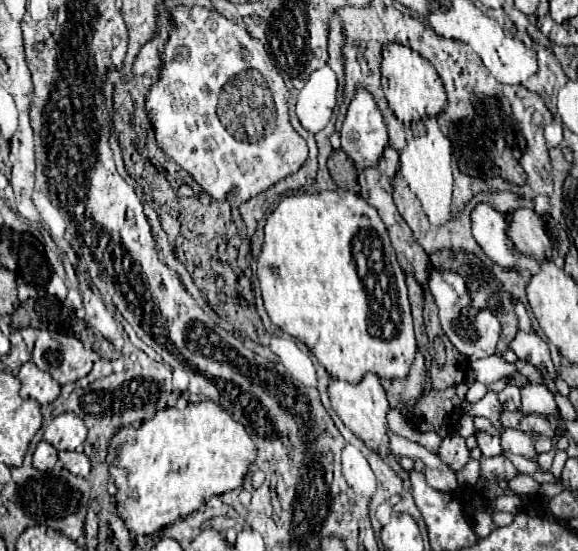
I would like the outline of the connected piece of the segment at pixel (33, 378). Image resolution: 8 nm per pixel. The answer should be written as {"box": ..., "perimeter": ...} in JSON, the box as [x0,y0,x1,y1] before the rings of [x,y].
{"box":[17,361,59,405],"perimeter":[[[31,361],[25,363],[19,369],[17,379],[21,381],[21,397],[23,399],[35,399],[39,405],[53,403],[59,395],[59,385],[49,377],[49,373],[37,369]]]}

